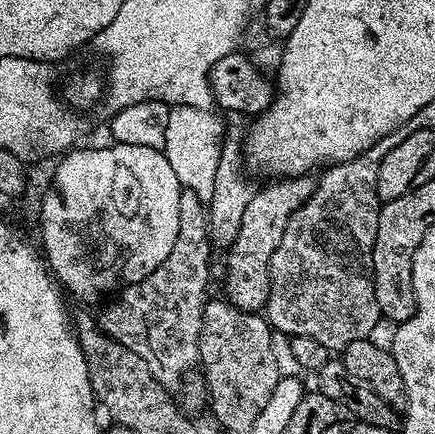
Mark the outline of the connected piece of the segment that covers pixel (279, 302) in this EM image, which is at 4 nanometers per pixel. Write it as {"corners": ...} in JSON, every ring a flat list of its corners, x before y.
{"corners":[[386,137,369,147,369,151,345,163,326,166,318,174,313,195,309,195,309,199,305,199,305,203,289,219,285,235,281,235,269,263,265,316,276,334,287,333,288,338,308,337,324,345,328,351,341,351,349,343,367,340,369,331,373,331,373,323,381,320,373,275,373,247,381,208,377,179,381,163,392,144,392,138]]}

